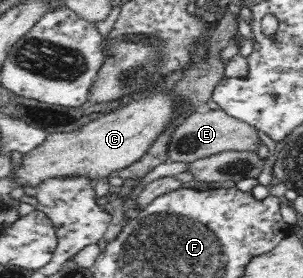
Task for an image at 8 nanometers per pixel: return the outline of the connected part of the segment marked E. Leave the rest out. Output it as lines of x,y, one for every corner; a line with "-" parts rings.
202,109
191,112
187,118
175,127
167,146
168,157
172,162
191,163
223,152
253,153
259,152
261,139
256,128
247,122
229,116
221,109

